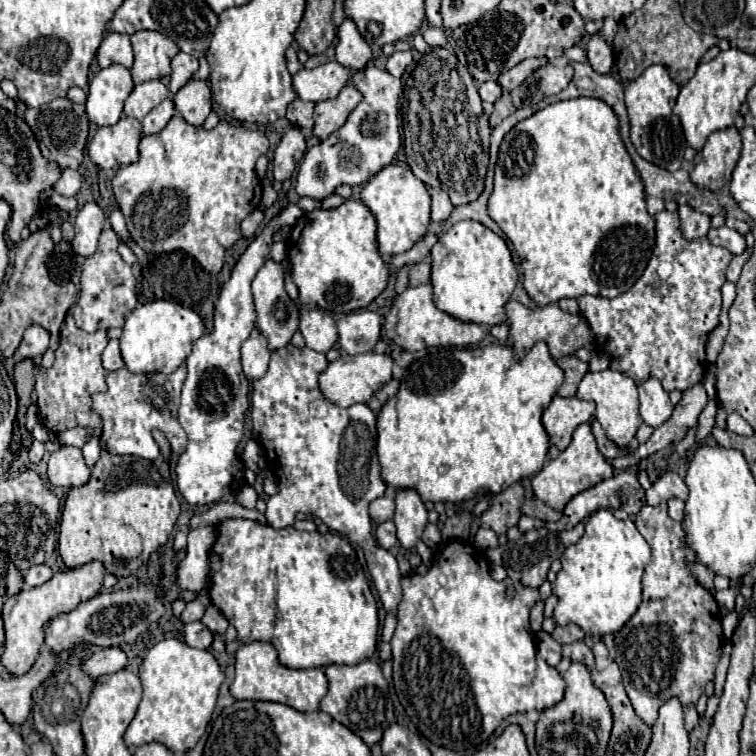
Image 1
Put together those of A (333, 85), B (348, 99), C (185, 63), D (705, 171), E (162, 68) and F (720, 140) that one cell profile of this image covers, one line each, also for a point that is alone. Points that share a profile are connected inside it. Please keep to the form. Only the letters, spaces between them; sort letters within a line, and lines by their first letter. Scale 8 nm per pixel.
A
B
C
D F
E

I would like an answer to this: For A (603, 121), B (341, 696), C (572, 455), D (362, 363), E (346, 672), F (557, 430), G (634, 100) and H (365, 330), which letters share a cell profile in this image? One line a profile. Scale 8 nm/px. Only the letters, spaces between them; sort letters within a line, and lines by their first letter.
A
B E
C
D
F
G
H

